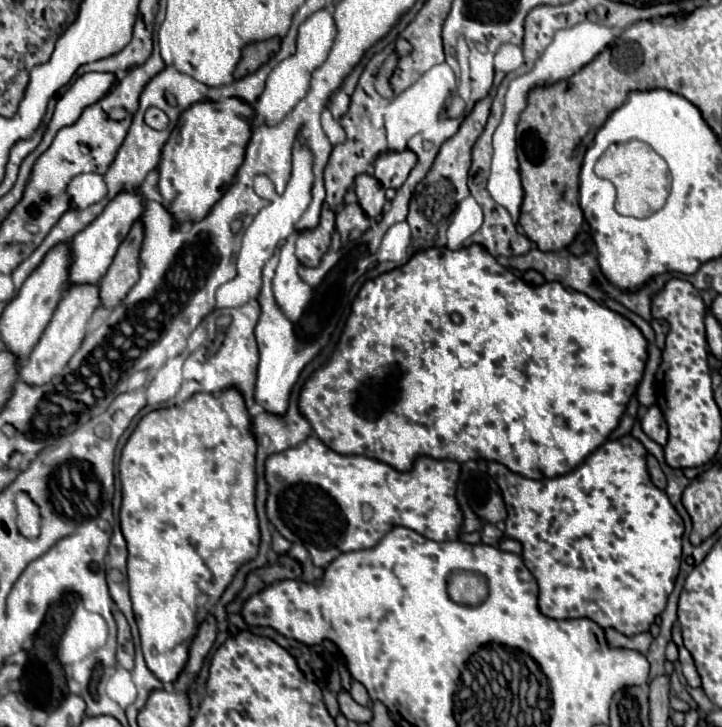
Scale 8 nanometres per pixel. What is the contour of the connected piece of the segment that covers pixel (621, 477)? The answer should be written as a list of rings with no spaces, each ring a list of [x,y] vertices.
[[[624,435],[616,441],[606,441],[602,447],[598,447],[598,451],[594,451],[594,455],[590,455],[586,459],[586,463],[582,463],[580,467],[576,467],[574,471],[562,475],[562,477],[554,477],[554,479],[526,479],[522,475],[512,473],[510,469],[506,469],[500,463],[494,461],[480,461],[480,471],[484,471],[486,475],[490,475],[498,487],[502,489],[502,497],[508,509],[508,517],[506,517],[506,531],[504,535],[510,539],[516,539],[522,543],[524,553],[522,559],[526,563],[526,567],[530,569],[530,573],[534,575],[540,595],[538,595],[538,609],[552,619],[592,619],[594,623],[598,623],[602,629],[616,629],[626,637],[634,637],[640,633],[646,633],[650,629],[650,625],[656,621],[656,617],[664,611],[668,595],[674,589],[676,577],[678,577],[678,569],[680,569],[680,557],[682,557],[682,533],[684,533],[684,523],[682,517],[676,513],[676,509],[672,507],[672,503],[668,501],[666,493],[662,489],[658,489],[652,481],[650,475],[646,471],[646,449],[642,447],[642,443],[638,443],[638,439],[634,439],[632,435]]]

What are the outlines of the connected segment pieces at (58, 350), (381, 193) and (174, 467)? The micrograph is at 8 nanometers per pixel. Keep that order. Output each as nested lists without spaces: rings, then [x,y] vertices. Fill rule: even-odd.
[[[80,283],[80,285],[72,285],[62,301],[58,303],[52,321],[48,323],[48,327],[44,329],[40,341],[36,343],[36,347],[32,349],[30,357],[26,359],[26,363],[20,369],[20,379],[26,381],[28,385],[44,385],[48,383],[52,377],[56,377],[72,359],[72,355],[78,351],[78,347],[84,341],[86,335],[86,327],[88,321],[92,317],[92,313],[100,307],[100,295],[98,295],[98,285],[90,285],[90,283]]]
[[[366,173],[358,175],[356,177],[356,195],[358,195],[358,203],[362,205],[368,217],[376,217],[382,213],[382,207],[386,203],[386,189],[382,187],[382,183],[378,183],[376,177],[366,175]]]
[[[220,391],[220,393],[198,393],[192,395],[182,405],[172,405],[166,409],[150,411],[140,419],[134,433],[130,435],[128,443],[122,449],[122,459],[118,465],[120,481],[122,485],[122,502],[120,508],[120,527],[126,543],[128,543],[128,581],[130,581],[130,599],[134,607],[134,617],[138,623],[140,639],[142,639],[142,651],[148,669],[156,675],[162,683],[174,683],[178,675],[184,671],[188,663],[188,649],[190,643],[198,631],[198,625],[204,621],[208,611],[214,607],[214,603],[220,599],[224,589],[230,585],[236,571],[256,557],[258,545],[260,545],[260,529],[258,529],[258,515],[254,507],[254,487],[256,487],[256,471],[254,471],[254,459],[256,459],[256,439],[250,435],[250,415],[246,411],[246,403],[242,399],[240,391]]]

